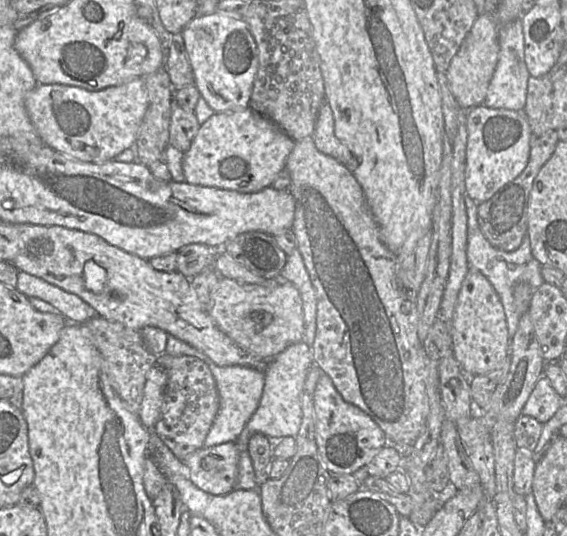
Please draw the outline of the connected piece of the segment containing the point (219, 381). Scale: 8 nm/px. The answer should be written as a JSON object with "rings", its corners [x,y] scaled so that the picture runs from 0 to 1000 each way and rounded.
{"rings":[[[296,625],[291,659],[307,664],[342,664],[354,670],[367,681],[379,707],[386,739],[386,763],[360,821],[358,834],[374,834],[399,825],[416,825],[434,789],[455,761],[467,711],[466,692],[423,681],[384,683],[360,659],[305,625]]]}

